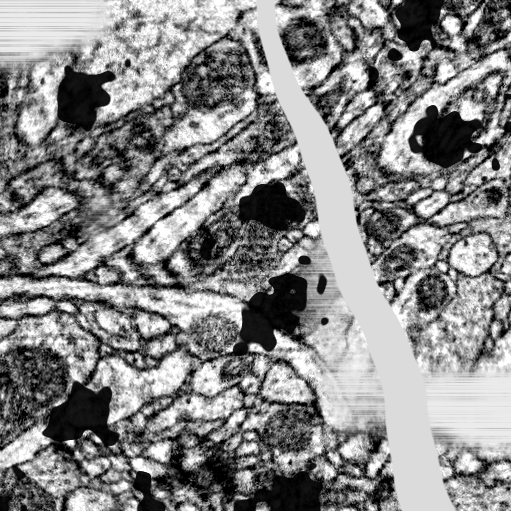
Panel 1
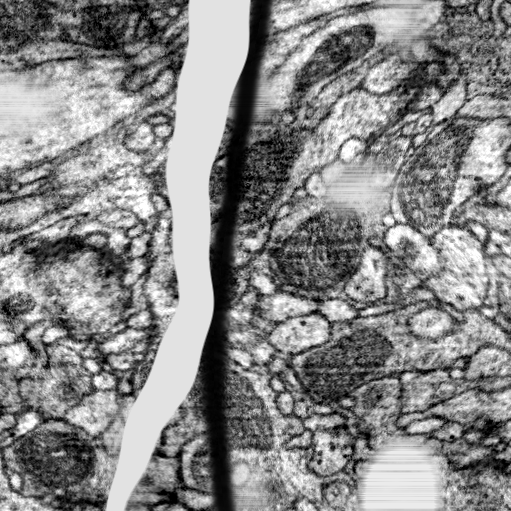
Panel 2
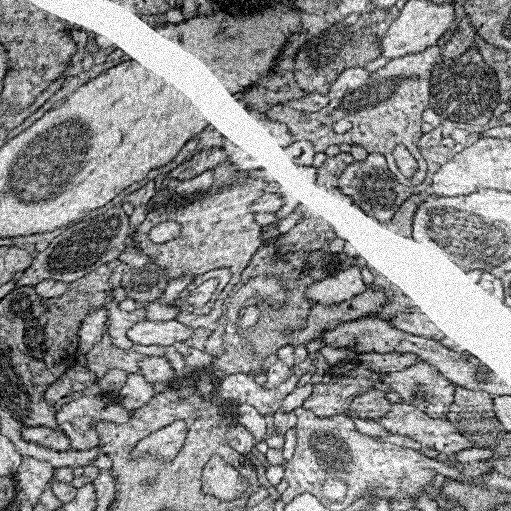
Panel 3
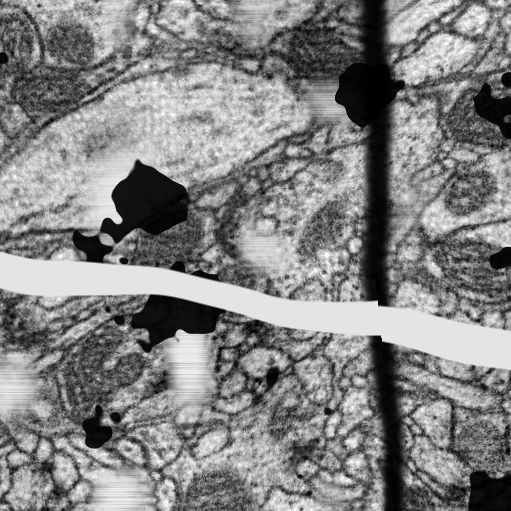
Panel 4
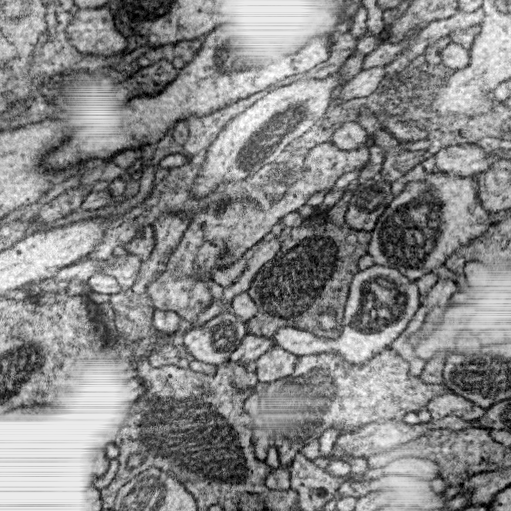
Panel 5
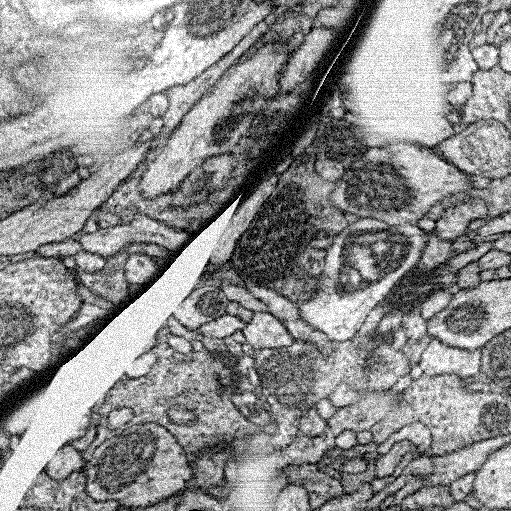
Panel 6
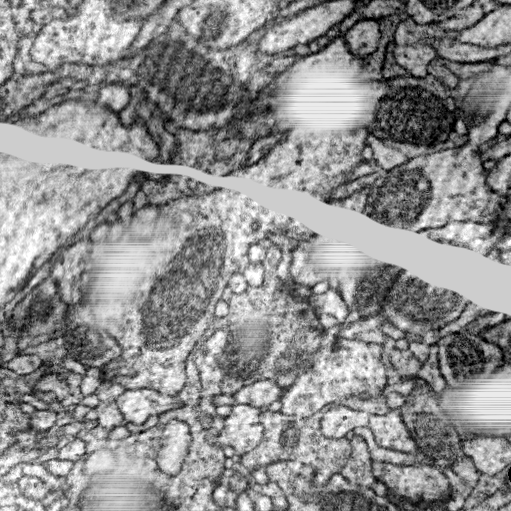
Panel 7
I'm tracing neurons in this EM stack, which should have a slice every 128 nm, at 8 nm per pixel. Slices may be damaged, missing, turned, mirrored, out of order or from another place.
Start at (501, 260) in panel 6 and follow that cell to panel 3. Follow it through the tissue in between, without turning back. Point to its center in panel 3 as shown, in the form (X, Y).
(421, 325)

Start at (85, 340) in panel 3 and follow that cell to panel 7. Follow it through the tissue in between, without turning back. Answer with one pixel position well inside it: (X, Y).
(50, 384)

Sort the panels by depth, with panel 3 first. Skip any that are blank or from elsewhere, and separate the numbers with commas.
3, 4, 7, 2, 5, 6, 1

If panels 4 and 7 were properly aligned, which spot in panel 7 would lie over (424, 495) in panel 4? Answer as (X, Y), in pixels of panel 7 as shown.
(387, 504)

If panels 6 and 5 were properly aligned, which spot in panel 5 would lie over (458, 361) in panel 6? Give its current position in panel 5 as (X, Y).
(467, 416)

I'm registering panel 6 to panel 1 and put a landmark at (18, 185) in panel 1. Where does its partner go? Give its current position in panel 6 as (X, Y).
(21, 95)

